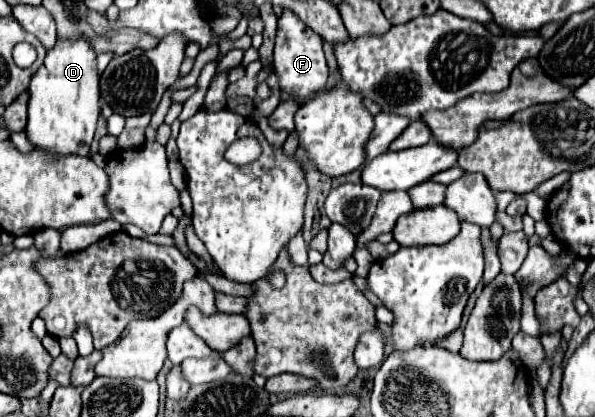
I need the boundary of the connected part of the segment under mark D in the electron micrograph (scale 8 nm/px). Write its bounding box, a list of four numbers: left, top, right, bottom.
[27,40,101,156]

